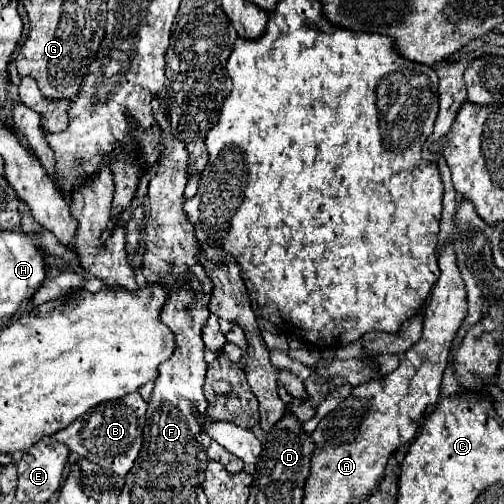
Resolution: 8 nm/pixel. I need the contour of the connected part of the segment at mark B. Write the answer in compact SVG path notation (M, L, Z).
M132 392L124 398L102 402L72 422L68 428L54 434L58 442L64 442L68 450L80 458L96 462L104 468L110 468L116 474L128 474L140 448L142 448L142 430L144 430L146 402L140 392Z

